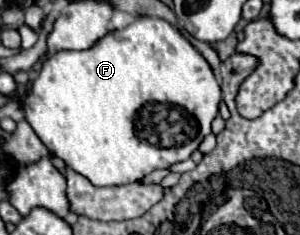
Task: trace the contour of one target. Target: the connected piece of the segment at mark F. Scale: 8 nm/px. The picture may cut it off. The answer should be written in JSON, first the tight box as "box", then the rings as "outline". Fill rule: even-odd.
{"box":[23,17,221,187],"outline":[[[139,17],[87,51],[61,51],[47,59],[35,79],[35,87],[23,99],[23,111],[49,151],[93,185],[107,187],[135,183],[155,169],[169,169],[173,163],[189,159],[205,135],[211,133],[211,123],[219,115],[219,103],[221,87],[203,55],[169,21]],[[165,135],[175,139],[173,147],[163,145]]]}

